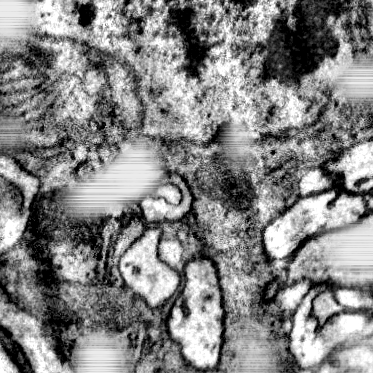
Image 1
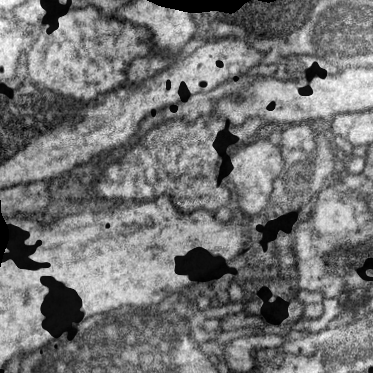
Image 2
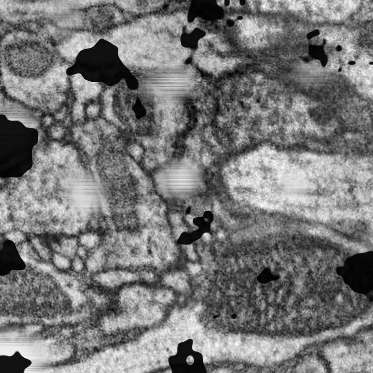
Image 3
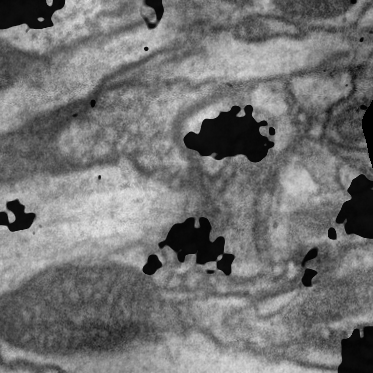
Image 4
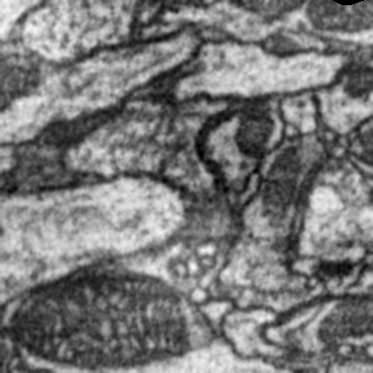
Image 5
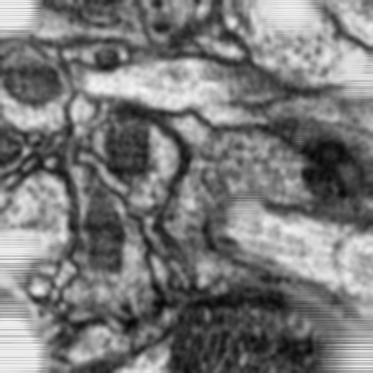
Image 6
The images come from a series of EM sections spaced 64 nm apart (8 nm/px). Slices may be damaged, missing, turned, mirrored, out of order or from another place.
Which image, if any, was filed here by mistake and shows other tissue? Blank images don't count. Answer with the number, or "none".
1

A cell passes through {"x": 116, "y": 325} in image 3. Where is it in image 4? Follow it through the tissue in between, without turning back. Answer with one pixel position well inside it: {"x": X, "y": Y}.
{"x": 208, "y": 313}

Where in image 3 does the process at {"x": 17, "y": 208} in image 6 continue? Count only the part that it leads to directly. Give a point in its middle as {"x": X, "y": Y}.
{"x": 47, "y": 198}

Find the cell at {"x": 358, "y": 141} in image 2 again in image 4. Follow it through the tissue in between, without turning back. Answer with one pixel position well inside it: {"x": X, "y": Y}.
{"x": 316, "y": 92}

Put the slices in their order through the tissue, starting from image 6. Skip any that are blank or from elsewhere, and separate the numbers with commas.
6, 3, 5, 4, 2

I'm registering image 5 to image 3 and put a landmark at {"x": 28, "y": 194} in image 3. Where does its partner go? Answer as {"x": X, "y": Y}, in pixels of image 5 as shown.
{"x": 366, "y": 213}

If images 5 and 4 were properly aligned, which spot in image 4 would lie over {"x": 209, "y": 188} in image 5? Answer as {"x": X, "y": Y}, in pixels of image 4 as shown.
{"x": 183, "y": 175}

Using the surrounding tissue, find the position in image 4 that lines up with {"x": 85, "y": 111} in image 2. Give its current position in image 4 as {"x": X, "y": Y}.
{"x": 47, "y": 68}

